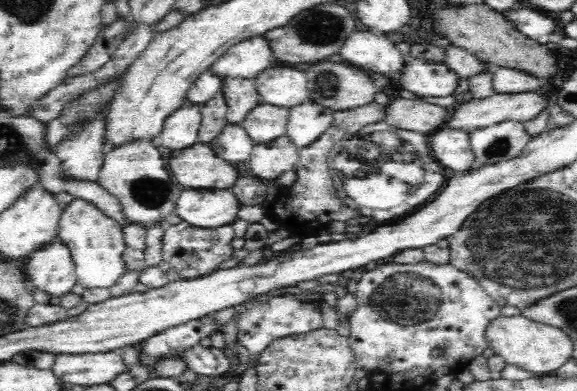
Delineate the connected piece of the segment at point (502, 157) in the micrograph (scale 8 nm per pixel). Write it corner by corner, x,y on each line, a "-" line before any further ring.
514,121
476,127
468,138
472,149
472,162
464,171
468,173
518,158
530,140
524,125

